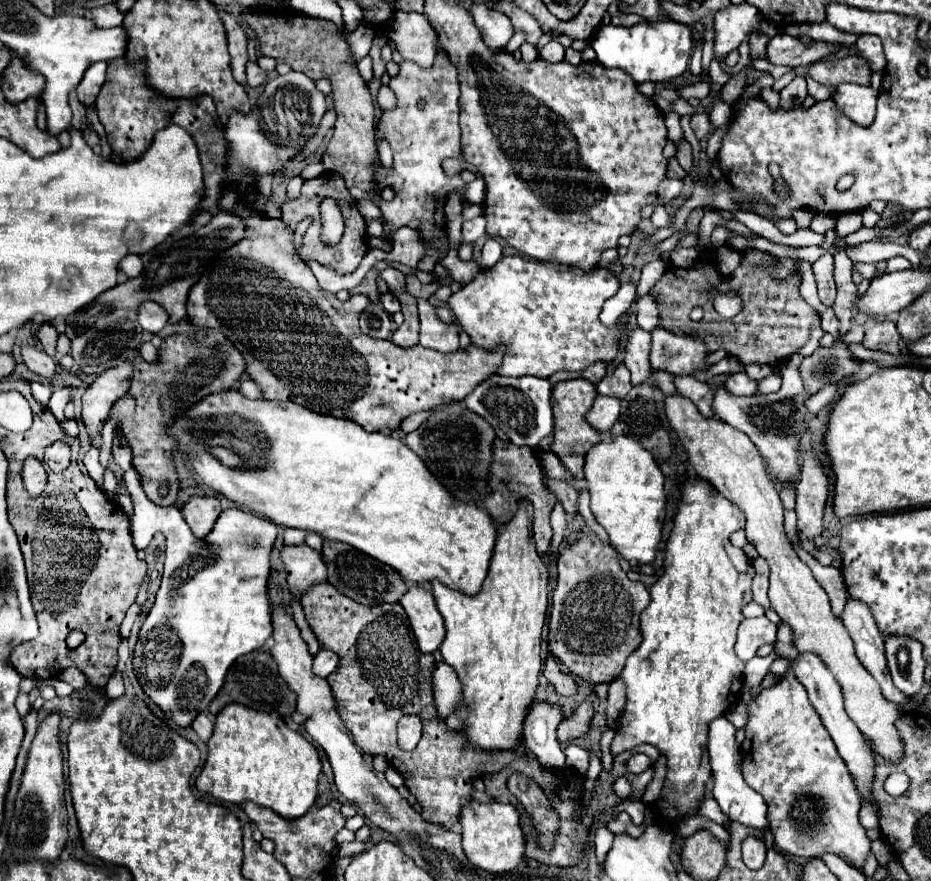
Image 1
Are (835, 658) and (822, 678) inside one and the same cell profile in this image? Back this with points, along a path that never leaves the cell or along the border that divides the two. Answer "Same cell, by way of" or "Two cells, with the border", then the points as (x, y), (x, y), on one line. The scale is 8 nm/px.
Two cells, with the border (799, 653), (812, 652), (819, 655), (819, 658), (822, 658), (822, 661), (826, 663), (830, 671), (834, 673), (839, 686), (842, 686), (846, 710)

